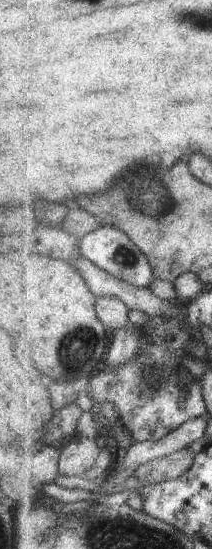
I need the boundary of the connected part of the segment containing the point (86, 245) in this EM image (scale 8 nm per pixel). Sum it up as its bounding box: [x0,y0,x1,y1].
[79,225,156,288]

